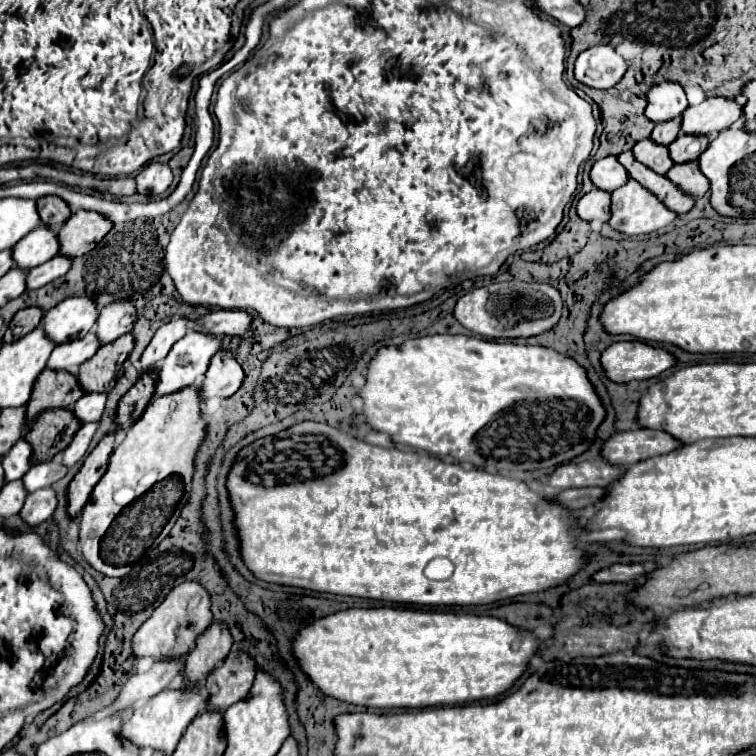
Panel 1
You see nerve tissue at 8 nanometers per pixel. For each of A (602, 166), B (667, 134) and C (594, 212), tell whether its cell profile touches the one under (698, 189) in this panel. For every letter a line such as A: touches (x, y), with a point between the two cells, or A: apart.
A: apart
B: apart
C: apart

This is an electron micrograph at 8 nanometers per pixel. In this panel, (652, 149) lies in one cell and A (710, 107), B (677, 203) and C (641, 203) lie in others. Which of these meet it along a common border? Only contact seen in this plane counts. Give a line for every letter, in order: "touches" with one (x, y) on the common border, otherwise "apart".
A: apart
B: touches (645, 165)
C: apart

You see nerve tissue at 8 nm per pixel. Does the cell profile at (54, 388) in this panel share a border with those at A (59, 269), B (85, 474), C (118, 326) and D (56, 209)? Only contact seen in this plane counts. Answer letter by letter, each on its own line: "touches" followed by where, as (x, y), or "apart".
A: apart
B: apart
C: apart
D: apart

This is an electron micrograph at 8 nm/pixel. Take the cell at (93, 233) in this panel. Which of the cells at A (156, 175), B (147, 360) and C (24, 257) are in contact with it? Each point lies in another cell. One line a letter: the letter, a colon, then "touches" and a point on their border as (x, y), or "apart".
A: apart
B: apart
C: touches (58, 240)

